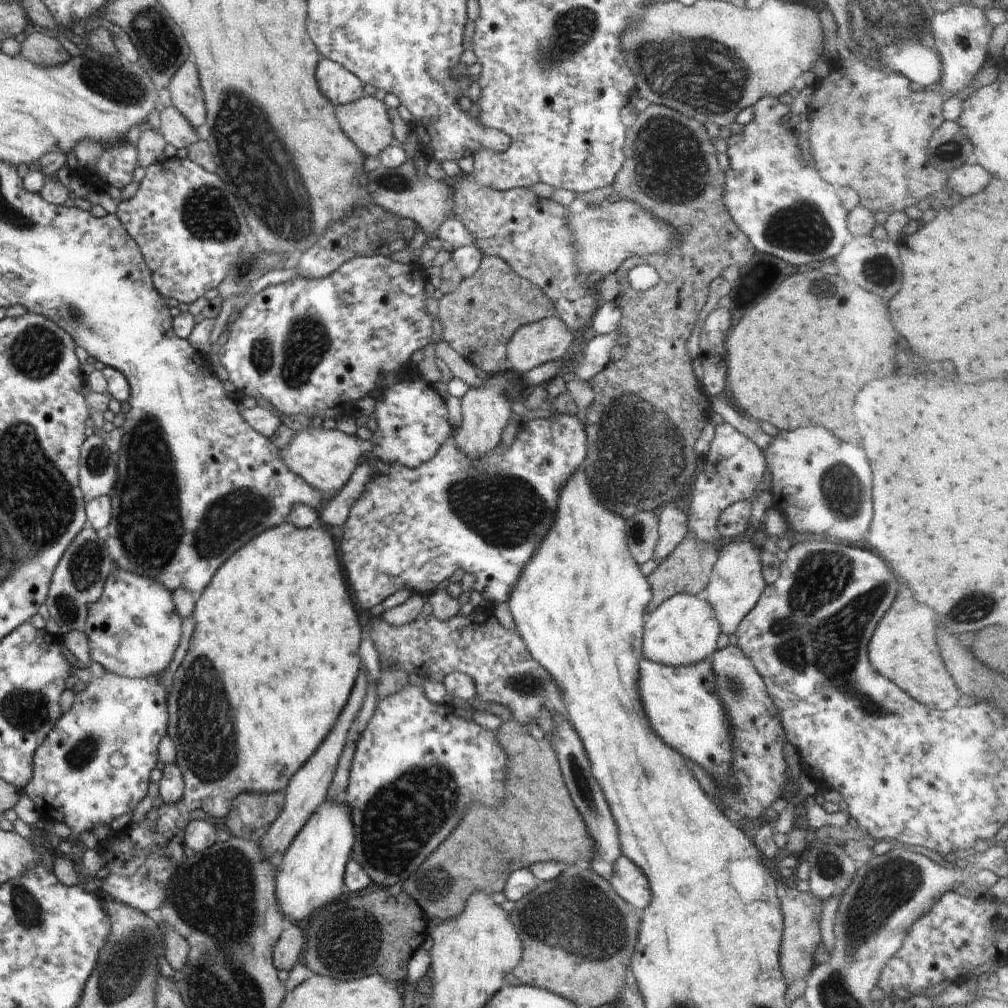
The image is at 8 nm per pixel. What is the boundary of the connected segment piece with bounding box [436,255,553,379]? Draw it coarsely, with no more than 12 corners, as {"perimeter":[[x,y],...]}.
{"perimeter":[[503,258],[439,300],[441,340],[480,378],[516,330],[553,312]]}

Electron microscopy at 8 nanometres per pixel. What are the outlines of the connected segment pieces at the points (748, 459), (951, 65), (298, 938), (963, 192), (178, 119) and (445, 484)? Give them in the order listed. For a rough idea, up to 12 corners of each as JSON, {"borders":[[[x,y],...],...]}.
{"borders":[[[715,426],[691,481],[687,540],[719,554],[721,512],[758,495],[761,448]],[[960,3],[932,14],[943,66],[938,89],[956,94],[988,60],[994,27]],[[287,924],[274,945],[277,970],[302,960],[304,932]],[[969,161],[949,172],[960,196],[980,194],[993,176]],[[174,106],[162,107],[162,138],[189,148],[201,137]],[[576,415],[453,434],[344,523],[357,609],[457,570],[507,601],[587,456]]]}

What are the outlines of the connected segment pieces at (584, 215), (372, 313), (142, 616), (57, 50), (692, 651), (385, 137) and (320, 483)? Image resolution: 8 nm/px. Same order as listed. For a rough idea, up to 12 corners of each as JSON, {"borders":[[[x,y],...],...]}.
{"borders":[[[622,199],[572,212],[581,278],[683,242],[670,223]],[[384,255],[261,290],[216,352],[282,414],[360,417],[431,342]],[[114,569],[84,621],[92,662],[166,671],[182,636],[172,593]],[[32,33],[20,54],[35,65],[72,56],[58,38]],[[676,593],[645,617],[643,658],[710,661],[721,633],[703,594]],[[374,96],[338,105],[336,120],[367,158],[396,144]],[[339,429],[297,432],[277,451],[326,495],[342,490],[372,442]]]}

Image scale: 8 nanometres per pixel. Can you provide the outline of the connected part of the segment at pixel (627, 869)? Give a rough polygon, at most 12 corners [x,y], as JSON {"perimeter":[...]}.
{"perimeter":[[615,861],[608,882],[637,912],[650,904],[646,875],[635,862]]}

